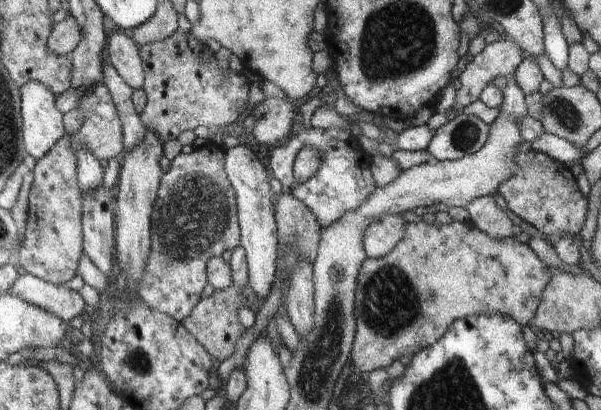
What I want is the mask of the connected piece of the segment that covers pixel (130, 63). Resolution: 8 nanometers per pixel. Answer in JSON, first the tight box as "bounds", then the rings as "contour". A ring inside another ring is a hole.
{"bounds":[108,34,145,89],"contour":[[[114,34],[108,40],[108,59],[120,77],[133,89],[145,85],[145,71],[138,47],[126,34]]]}

